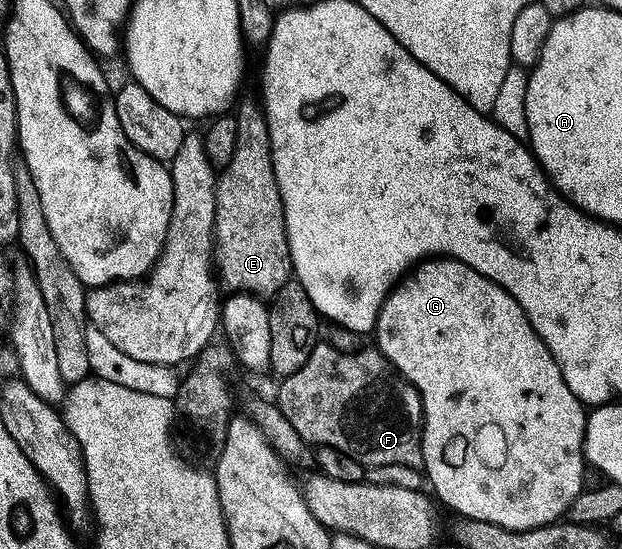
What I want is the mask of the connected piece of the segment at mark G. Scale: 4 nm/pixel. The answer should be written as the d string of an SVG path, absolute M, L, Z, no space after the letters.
M434 256L423 261L409 276L403 277L399 285L386 295L382 311L378 317L376 348L385 356L394 369L418 390L422 401L422 466L424 478L439 503L451 506L455 515L484 520L488 524L496 524L509 530L531 530L541 526L557 523L569 511L570 505L577 500L584 489L582 477L588 471L588 463L583 455L584 436L586 435L587 407L568 388L552 352L540 340L540 336L532 328L524 308L500 284L496 284L488 276L476 272L476 268L468 268L455 258Z

